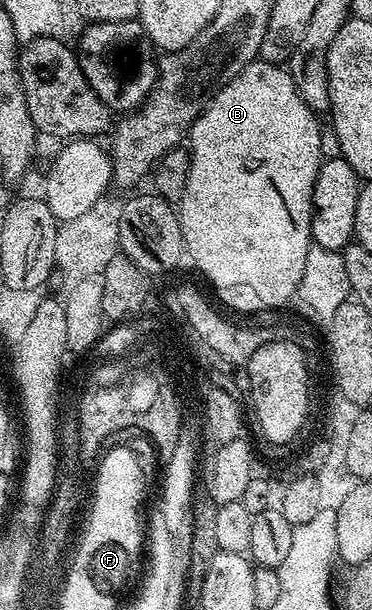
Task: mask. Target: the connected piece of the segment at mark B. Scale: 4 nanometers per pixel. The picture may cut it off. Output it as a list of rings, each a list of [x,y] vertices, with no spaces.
[[[256,59],[243,68],[228,85],[223,86],[211,101],[202,115],[191,124],[189,134],[189,152],[191,166],[189,179],[185,183],[183,197],[177,203],[179,226],[183,228],[183,244],[186,256],[192,261],[213,284],[215,293],[231,309],[239,313],[263,313],[266,309],[279,309],[290,297],[296,296],[299,280],[305,269],[305,259],[313,244],[311,239],[311,196],[319,166],[325,160],[323,137],[319,134],[320,118],[301,99],[295,86],[295,80],[282,65],[271,65],[262,59]]]

